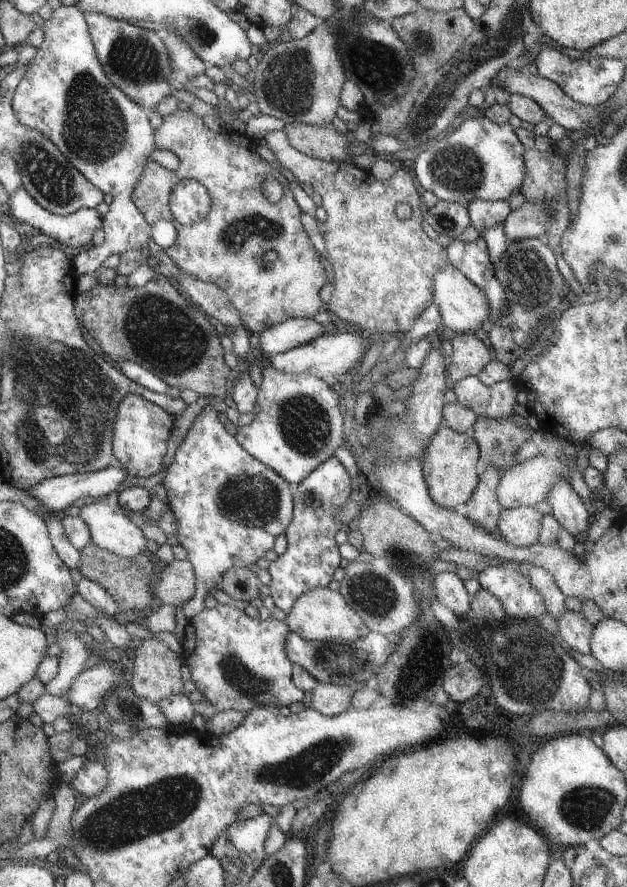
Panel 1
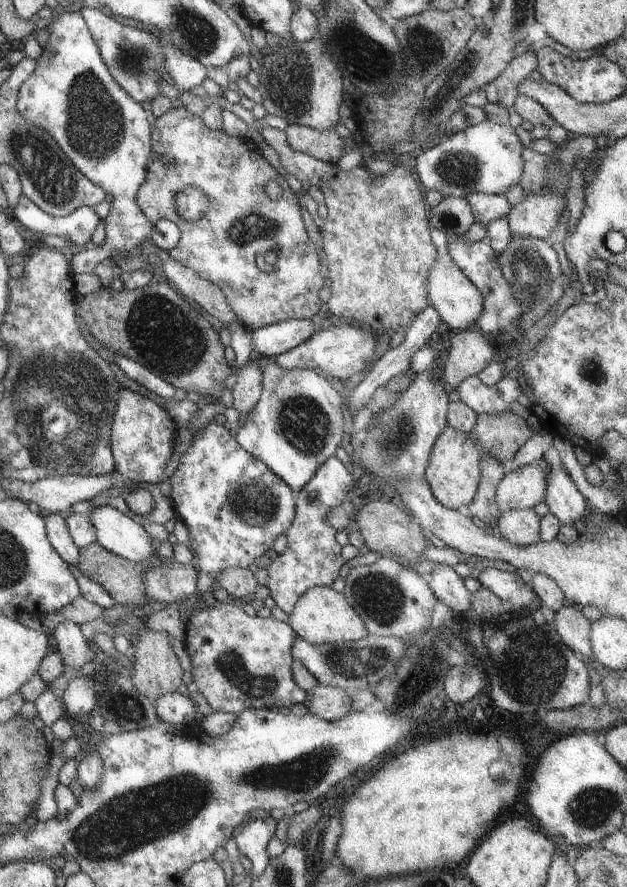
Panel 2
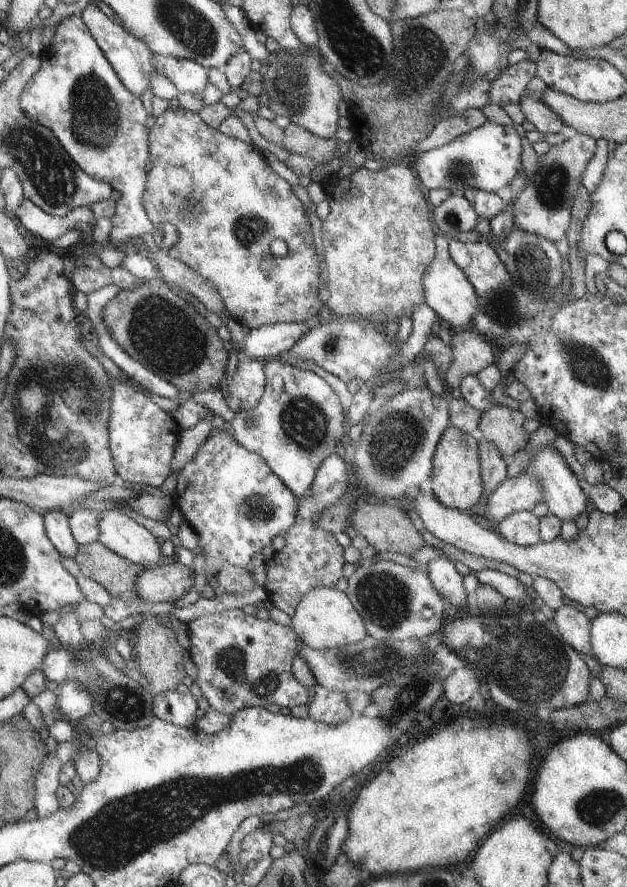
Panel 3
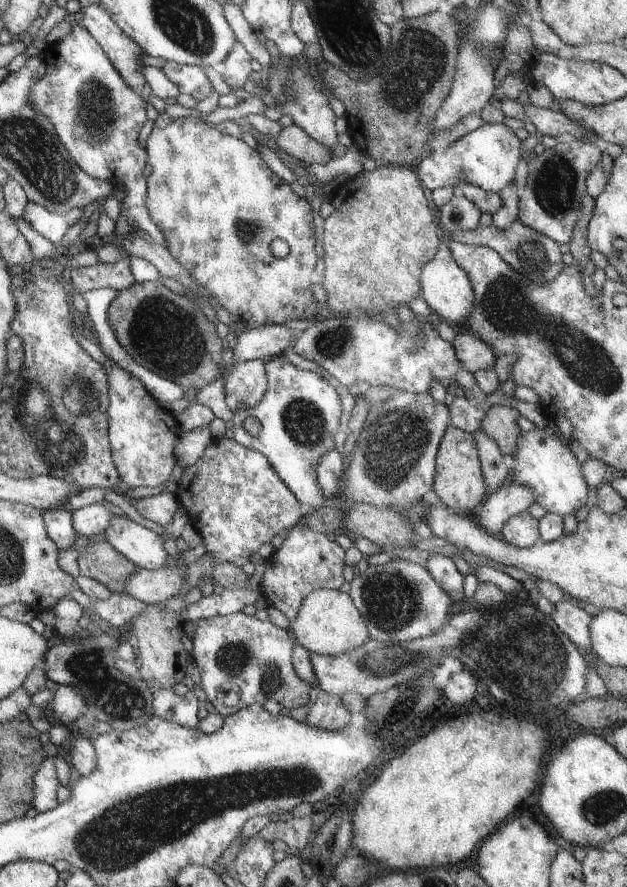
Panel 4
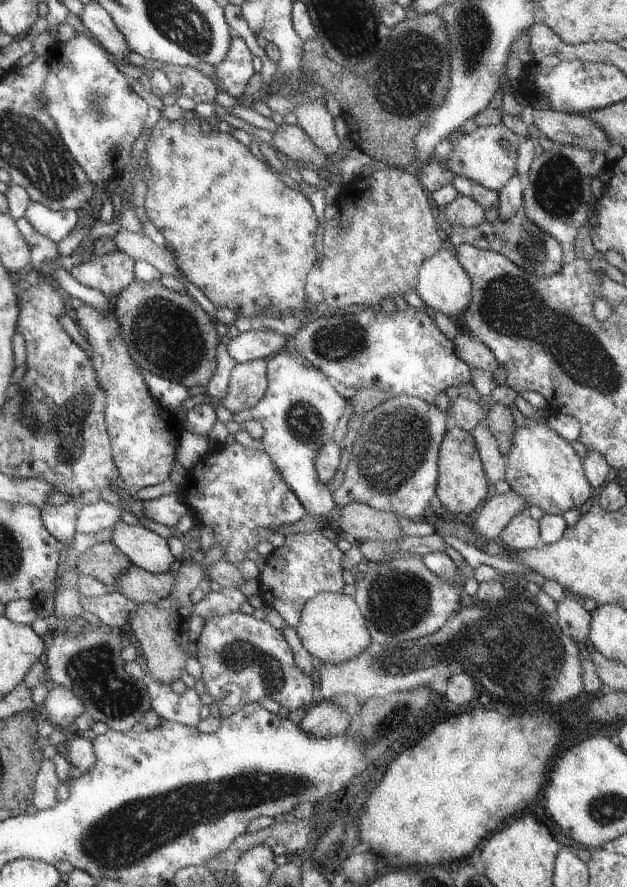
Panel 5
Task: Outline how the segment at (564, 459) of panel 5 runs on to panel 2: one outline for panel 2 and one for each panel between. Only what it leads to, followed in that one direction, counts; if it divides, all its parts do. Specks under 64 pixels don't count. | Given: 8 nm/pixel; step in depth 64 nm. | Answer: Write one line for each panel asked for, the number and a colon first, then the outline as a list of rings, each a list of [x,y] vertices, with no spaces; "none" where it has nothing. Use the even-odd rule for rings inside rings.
2: [[[549,466],[547,476],[547,490],[543,502],[549,508],[549,514],[553,514],[561,526],[575,526],[575,522],[585,520],[587,516],[587,504],[581,492],[577,492],[573,480],[561,466]]]
3: [[[553,446],[537,452],[531,460],[531,464],[523,470],[531,476],[537,476],[541,486],[543,486],[543,498],[541,502],[549,508],[549,514],[557,516],[563,524],[565,522],[575,522],[579,518],[581,512],[585,512],[585,504],[587,504],[587,496],[583,492],[583,488],[579,486],[579,480],[575,476],[575,472],[569,468],[567,460],[563,458],[561,452],[555,452]]]
4: [[[533,428],[531,432],[521,432],[519,446],[507,458],[507,462],[511,468],[511,482],[531,488],[531,492],[535,494],[535,502],[547,512],[565,518],[575,516],[575,512],[587,504],[589,488],[581,476],[581,466],[561,438],[549,436],[545,430],[539,428]]]

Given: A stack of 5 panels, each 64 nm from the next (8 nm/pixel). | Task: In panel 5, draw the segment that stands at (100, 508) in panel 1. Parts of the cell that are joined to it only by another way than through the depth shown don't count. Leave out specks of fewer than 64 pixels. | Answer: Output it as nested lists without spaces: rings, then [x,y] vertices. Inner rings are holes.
[[[121,518],[111,528],[111,542],[131,562],[131,566],[143,568],[151,574],[169,570],[169,564],[175,558],[169,554],[167,540],[163,540],[155,532],[145,530],[139,524],[127,526]]]

